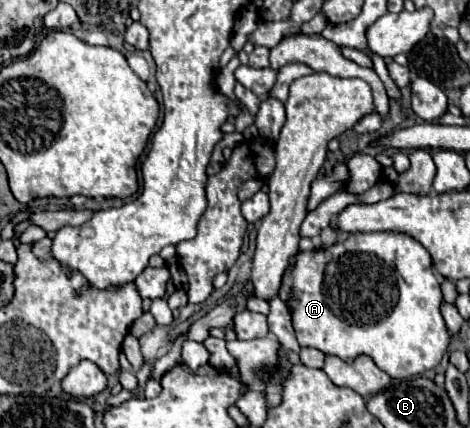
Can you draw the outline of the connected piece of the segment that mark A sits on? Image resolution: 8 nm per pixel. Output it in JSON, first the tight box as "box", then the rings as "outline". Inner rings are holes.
{"box":[280,233,450,379],"outline":[[[352,233],[328,251],[300,253],[296,265],[286,269],[280,297],[292,307],[300,347],[314,347],[346,363],[368,355],[396,379],[438,367],[450,343],[440,315],[442,291],[432,257],[406,233]]]}

